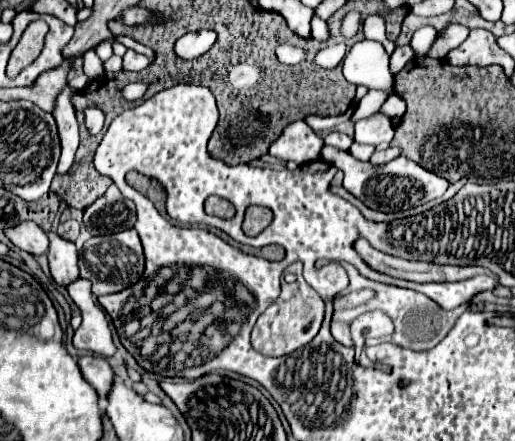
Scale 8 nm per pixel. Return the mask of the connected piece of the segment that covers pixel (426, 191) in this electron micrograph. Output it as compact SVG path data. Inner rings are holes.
M324 145L322 159L332 163L336 169L344 171L344 189L346 191L350 191L354 197L358 197L366 207L376 209L376 211L384 211L384 213L396 213L396 211L412 209L416 205L438 199L440 195L444 195L444 191L450 185L446 179L426 171L424 167L420 167L418 163L414 163L406 157L396 157L386 165L374 167L374 165L368 165L368 163L354 159L348 151L340 151L336 147Z

